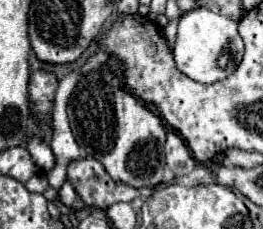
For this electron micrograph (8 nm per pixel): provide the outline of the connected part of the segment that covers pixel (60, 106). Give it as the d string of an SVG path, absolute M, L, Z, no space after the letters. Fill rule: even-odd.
M104 51L92 55L86 65L78 71L78 73L70 73L66 75L60 85L58 85L58 91L56 91L56 99L54 99L54 113L52 113L52 151L56 155L56 167L48 173L48 181L52 187L60 189L62 183L66 181L66 169L70 165L70 161L74 159L80 159L82 153L80 153L80 147L78 143L74 141L72 137L72 131L70 131L70 125L68 125L68 117L66 117L66 101L76 85L78 79L82 79L82 75L90 69L98 69L102 63L106 63L108 55Z

